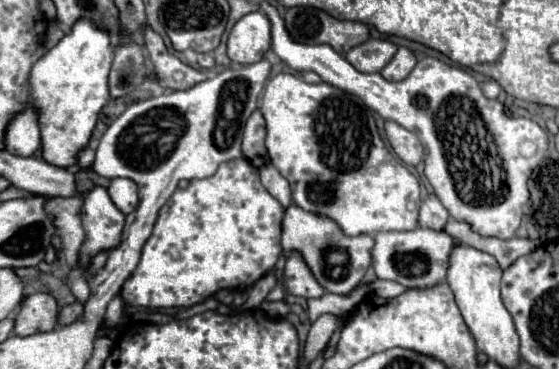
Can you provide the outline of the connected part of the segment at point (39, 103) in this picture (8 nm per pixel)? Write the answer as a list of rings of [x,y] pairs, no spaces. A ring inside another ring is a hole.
[[[78,20],[70,32],[32,66],[30,96],[32,108],[38,114],[42,138],[40,152],[48,164],[60,168],[78,164],[78,156],[88,146],[98,116],[110,98],[108,74],[112,58],[114,50],[110,46],[110,36],[92,22]]]

